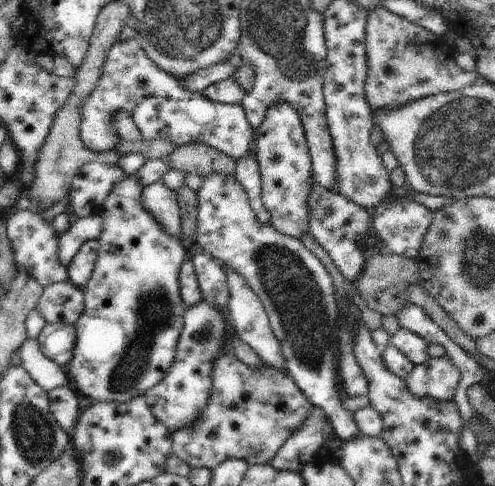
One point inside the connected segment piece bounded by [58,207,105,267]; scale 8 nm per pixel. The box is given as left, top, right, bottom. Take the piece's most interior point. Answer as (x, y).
(90, 227)

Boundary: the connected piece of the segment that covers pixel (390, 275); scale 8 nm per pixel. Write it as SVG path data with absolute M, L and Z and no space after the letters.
M391 253L376 254L365 263L364 270L362 270L358 280L354 283L354 289L356 294L366 302L371 310L380 312L384 317L390 314L397 317L400 314L400 310L406 304L411 303L407 290L404 286L401 287L402 280L415 277L418 271L419 266L415 259L404 258L404 256Z

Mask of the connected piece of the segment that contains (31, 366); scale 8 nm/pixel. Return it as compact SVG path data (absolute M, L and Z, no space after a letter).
M26 339L18 350L19 363L36 384L47 393L60 386L71 385L66 367L61 367L40 352L37 340Z

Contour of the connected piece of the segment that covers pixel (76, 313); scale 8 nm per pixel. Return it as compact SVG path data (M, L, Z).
M69 280L46 287L35 308L47 323L74 325L85 307L84 291Z

